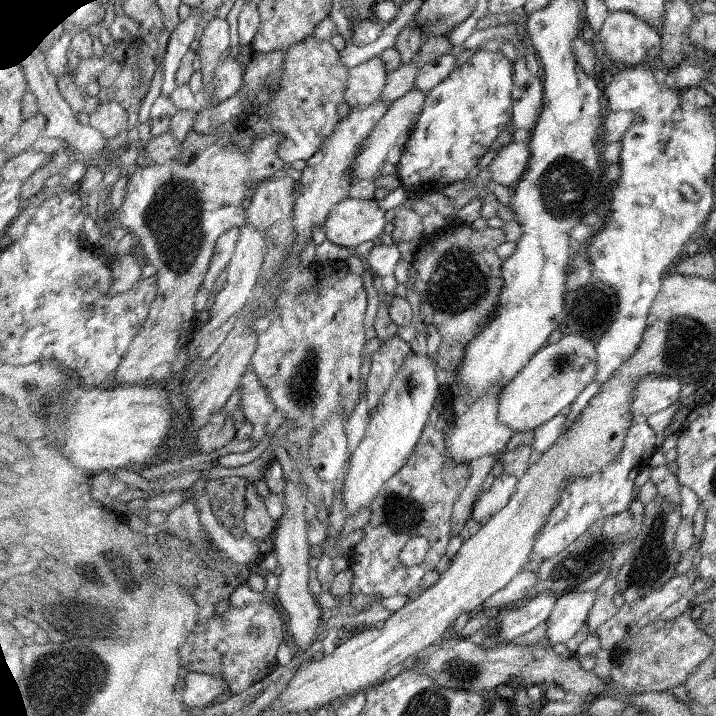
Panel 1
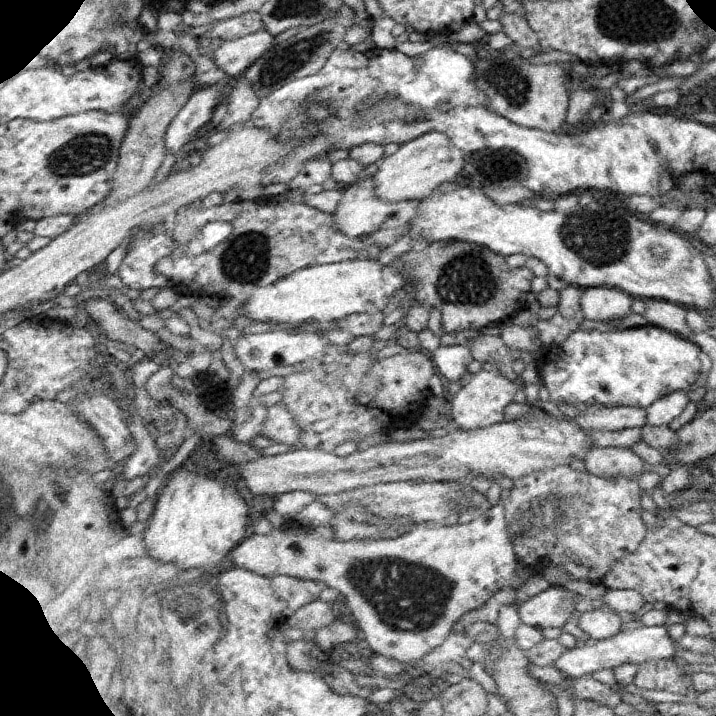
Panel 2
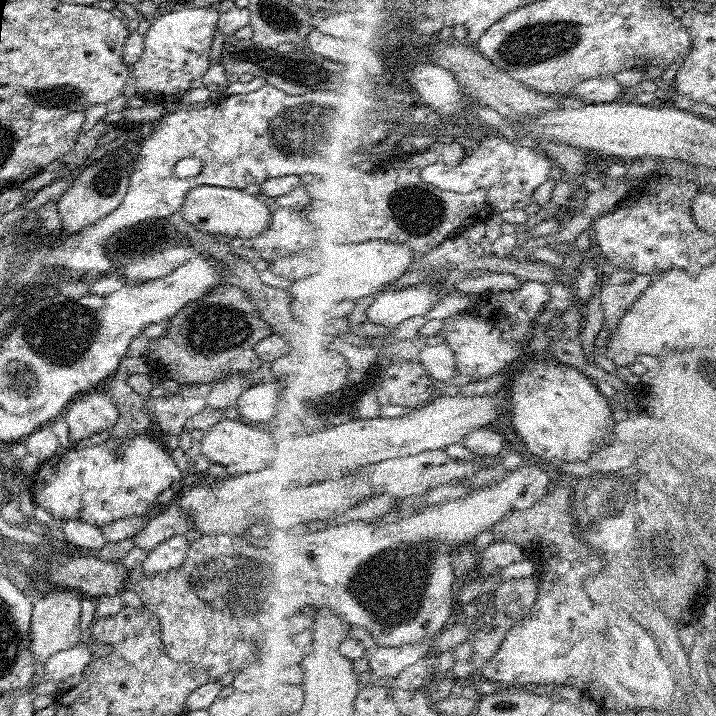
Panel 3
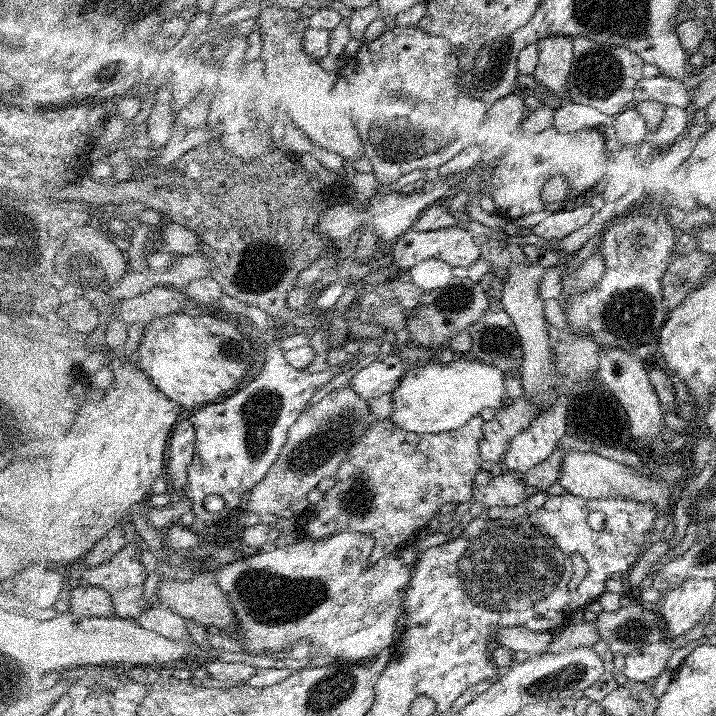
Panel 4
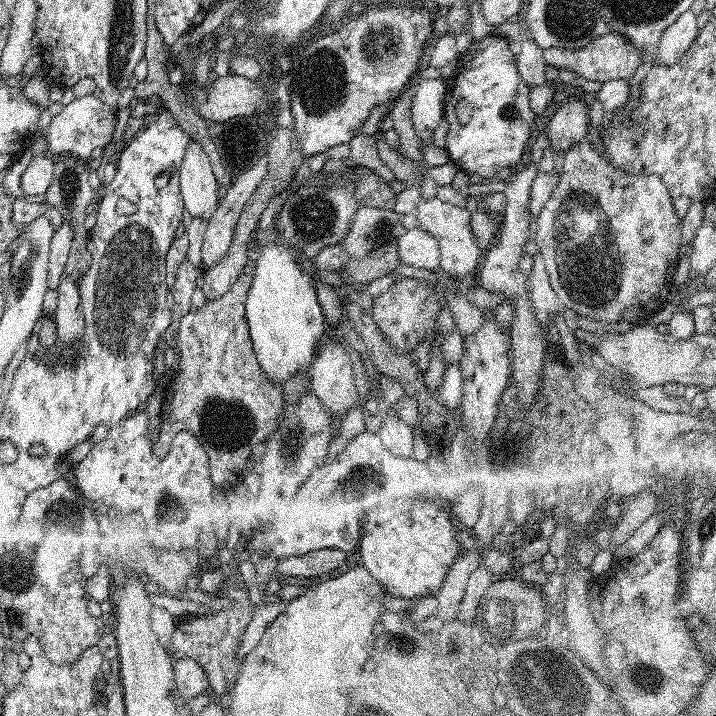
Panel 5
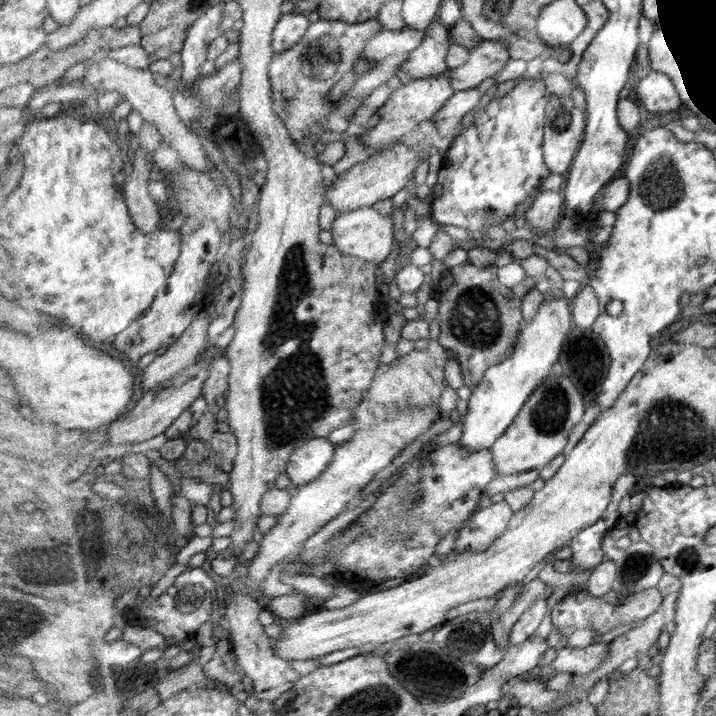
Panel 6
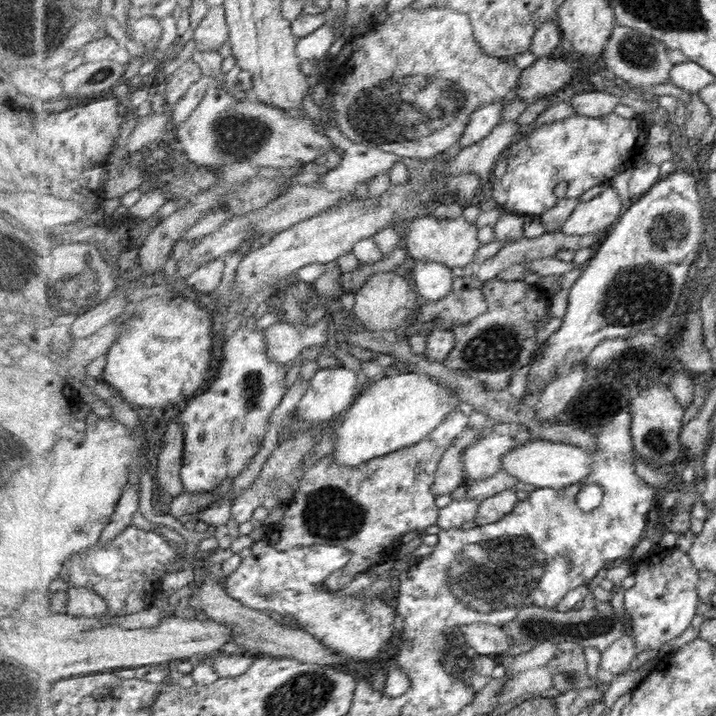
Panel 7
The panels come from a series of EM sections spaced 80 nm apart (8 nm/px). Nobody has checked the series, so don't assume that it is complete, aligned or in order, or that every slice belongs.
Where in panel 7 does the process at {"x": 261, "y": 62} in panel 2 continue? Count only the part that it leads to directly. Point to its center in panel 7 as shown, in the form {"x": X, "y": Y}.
{"x": 598, "y": 625}

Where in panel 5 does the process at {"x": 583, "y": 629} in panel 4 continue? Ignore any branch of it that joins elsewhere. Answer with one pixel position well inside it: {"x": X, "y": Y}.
{"x": 61, "y": 239}

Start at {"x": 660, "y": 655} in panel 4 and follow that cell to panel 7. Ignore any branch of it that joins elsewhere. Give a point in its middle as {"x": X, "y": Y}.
{"x": 616, "y": 660}

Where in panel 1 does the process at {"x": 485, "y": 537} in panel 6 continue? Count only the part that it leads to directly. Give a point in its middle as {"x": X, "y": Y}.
{"x": 498, "y": 497}

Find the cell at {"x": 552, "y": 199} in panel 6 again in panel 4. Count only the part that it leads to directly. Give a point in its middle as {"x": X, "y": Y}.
{"x": 559, "y": 225}

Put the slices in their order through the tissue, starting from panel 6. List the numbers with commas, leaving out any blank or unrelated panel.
6, 1, 2, 3, 7, 5, 4

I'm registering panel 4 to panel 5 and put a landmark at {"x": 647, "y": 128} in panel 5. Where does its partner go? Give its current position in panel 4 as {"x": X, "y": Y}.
{"x": 489, "y": 41}

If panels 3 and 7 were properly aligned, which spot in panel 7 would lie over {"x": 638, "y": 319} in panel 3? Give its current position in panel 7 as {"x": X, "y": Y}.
{"x": 103, "y": 481}

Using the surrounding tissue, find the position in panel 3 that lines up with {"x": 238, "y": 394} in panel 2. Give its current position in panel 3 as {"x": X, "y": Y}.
{"x": 478, "y": 325}

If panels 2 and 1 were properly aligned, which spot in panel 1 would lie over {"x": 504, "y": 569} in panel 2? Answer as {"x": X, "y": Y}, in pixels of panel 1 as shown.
{"x": 231, "y": 141}

